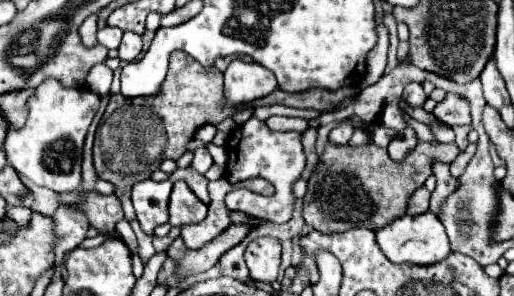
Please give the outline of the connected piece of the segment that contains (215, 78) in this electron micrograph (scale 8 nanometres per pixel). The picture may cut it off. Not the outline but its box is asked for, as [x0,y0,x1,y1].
[93,51,235,221]

